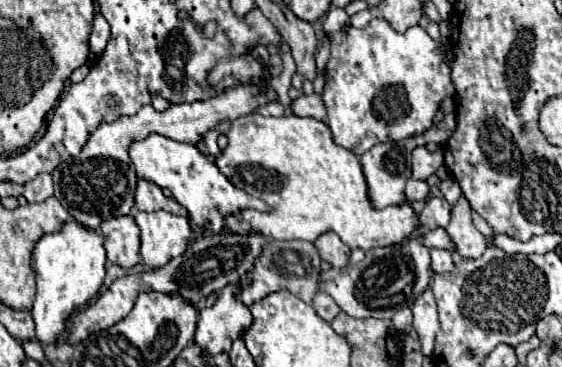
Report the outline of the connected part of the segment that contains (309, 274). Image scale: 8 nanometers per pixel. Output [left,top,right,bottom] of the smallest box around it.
[236,240,320,306]

